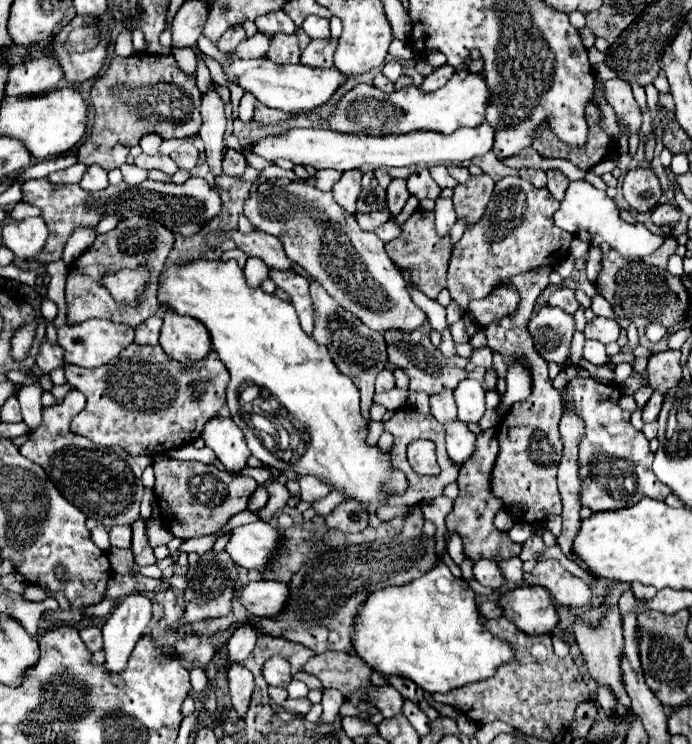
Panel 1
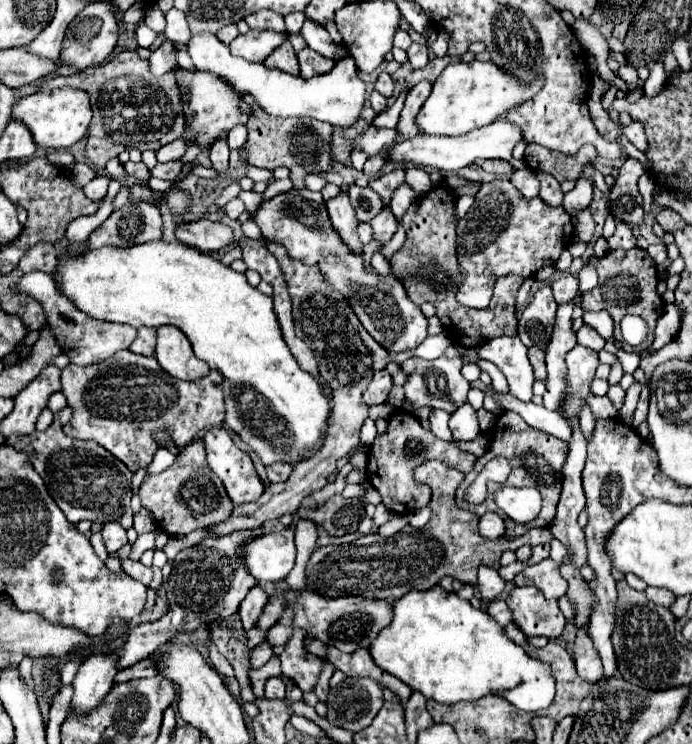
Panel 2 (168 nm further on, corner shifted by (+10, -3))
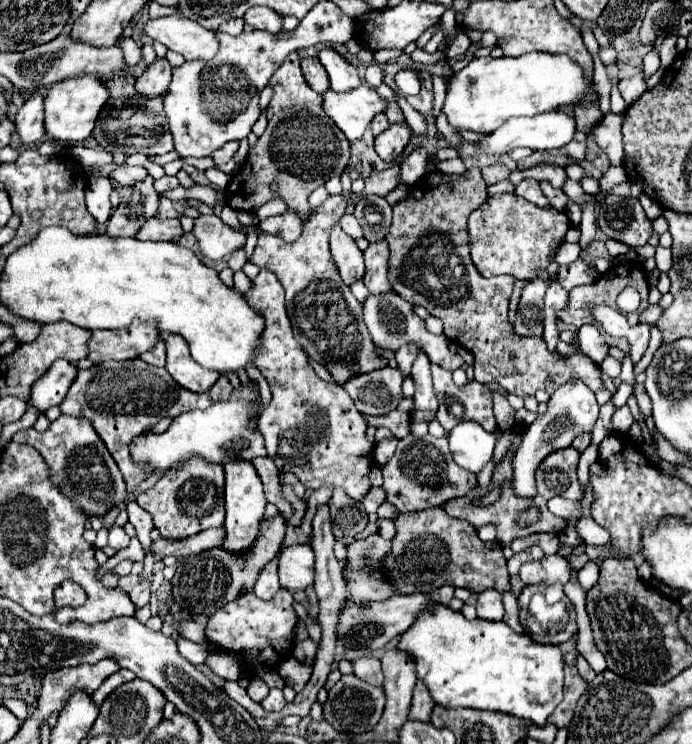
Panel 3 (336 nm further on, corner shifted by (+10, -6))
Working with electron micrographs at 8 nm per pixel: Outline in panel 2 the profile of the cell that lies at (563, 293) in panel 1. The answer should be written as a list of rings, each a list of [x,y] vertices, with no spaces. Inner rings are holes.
[[[566,274],[552,282],[552,292],[554,292],[554,300],[558,304],[566,304],[566,302],[574,300],[574,296],[578,294],[578,280]]]

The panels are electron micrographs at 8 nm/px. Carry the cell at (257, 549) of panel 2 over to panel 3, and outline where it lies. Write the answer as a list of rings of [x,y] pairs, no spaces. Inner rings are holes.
[[[310,545],[282,547],[278,565],[280,585],[290,591],[304,591],[314,585],[314,551]]]

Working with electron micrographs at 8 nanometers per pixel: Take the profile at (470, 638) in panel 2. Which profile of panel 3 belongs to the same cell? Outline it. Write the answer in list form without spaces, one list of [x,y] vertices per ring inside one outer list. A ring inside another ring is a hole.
[[[446,605],[434,607],[434,613],[422,611],[418,615],[418,623],[410,627],[404,635],[400,635],[398,647],[410,651],[416,659],[416,675],[430,689],[432,699],[438,705],[458,709],[486,709],[500,711],[506,715],[530,719],[536,725],[544,725],[552,711],[562,701],[562,685],[564,685],[564,653],[558,645],[542,645],[532,641],[526,633],[512,631],[504,621],[484,621],[472,619],[468,621],[460,611],[452,611]]]

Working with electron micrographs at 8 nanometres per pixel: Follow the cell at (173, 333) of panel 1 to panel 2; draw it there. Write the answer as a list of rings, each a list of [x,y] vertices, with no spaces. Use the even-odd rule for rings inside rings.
[[[162,326],[158,328],[158,340],[156,340],[156,358],[160,366],[174,378],[182,380],[198,380],[208,374],[210,368],[206,368],[204,360],[198,360],[194,356],[190,340],[174,326]]]

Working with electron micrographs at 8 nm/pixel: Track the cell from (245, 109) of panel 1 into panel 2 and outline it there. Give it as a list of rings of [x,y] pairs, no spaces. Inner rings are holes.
[[[236,124],[232,132],[228,132],[228,146],[230,148],[242,148],[246,142],[246,128],[242,124]]]

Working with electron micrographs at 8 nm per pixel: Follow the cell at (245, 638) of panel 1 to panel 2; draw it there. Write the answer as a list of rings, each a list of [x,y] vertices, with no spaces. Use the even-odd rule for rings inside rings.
[[[254,586],[254,588],[246,594],[246,598],[242,600],[240,610],[238,610],[240,620],[242,620],[242,628],[254,628],[254,626],[256,626],[256,622],[258,622],[262,610],[264,610],[264,606],[266,606],[266,602],[268,602],[268,594],[262,592],[258,586]]]

